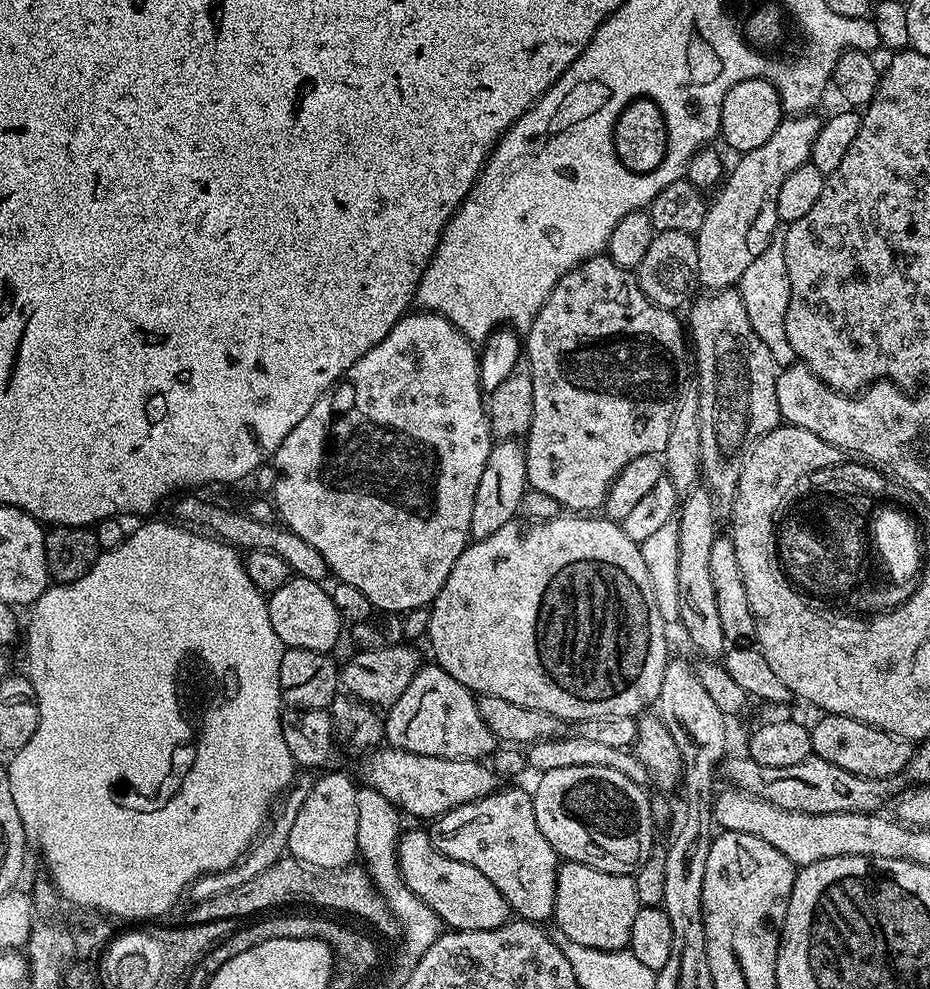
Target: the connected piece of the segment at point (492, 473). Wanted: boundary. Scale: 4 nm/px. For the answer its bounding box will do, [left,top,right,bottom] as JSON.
[470,439,529,540]

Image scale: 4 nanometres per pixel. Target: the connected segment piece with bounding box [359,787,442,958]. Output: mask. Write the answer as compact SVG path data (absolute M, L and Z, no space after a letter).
M365 787L362 792L362 831L359 843L362 845L362 864L368 869L369 878L376 884L376 889L384 895L384 901L388 903L388 909L396 915L396 921L400 923L402 941L404 940L404 952L411 958L418 958L440 936L442 921L439 916L422 902L408 889L396 856L396 845L399 844L402 835L400 828L401 813L396 805L391 804L382 794Z

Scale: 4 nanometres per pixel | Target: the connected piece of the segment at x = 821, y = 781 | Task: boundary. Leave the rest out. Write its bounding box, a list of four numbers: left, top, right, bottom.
[722,754,897,814]

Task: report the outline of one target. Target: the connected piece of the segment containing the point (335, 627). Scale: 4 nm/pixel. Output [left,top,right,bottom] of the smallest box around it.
[267,575,342,654]

